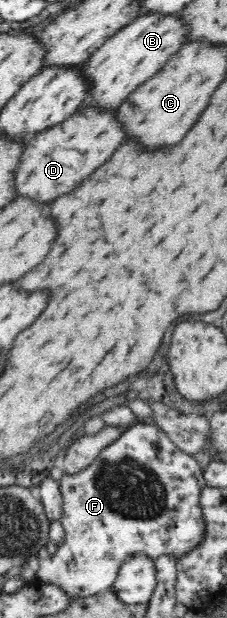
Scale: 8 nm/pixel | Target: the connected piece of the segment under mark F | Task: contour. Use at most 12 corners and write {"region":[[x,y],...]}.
{"region":[[136,424],[60,481],[33,561],[74,602],[205,537],[204,471]]}

